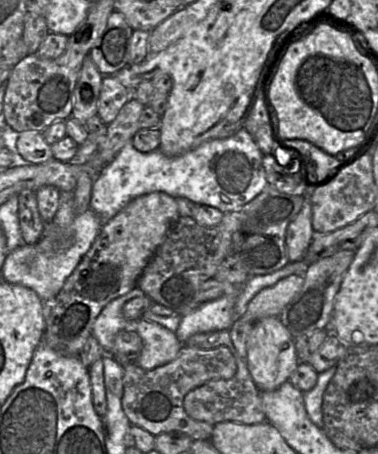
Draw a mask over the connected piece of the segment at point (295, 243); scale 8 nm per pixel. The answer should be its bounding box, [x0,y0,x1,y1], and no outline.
[286,196,315,262]

